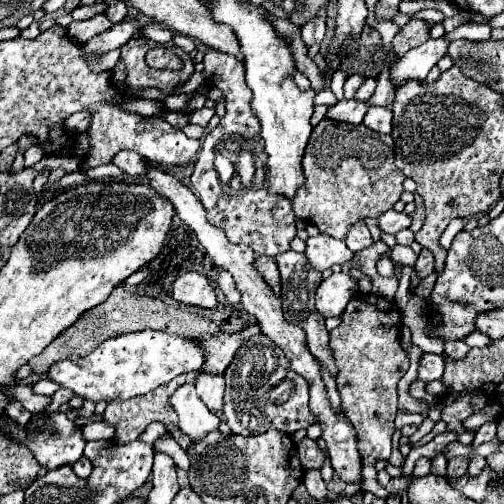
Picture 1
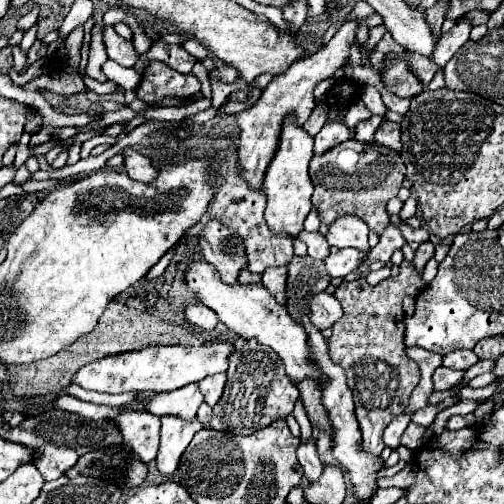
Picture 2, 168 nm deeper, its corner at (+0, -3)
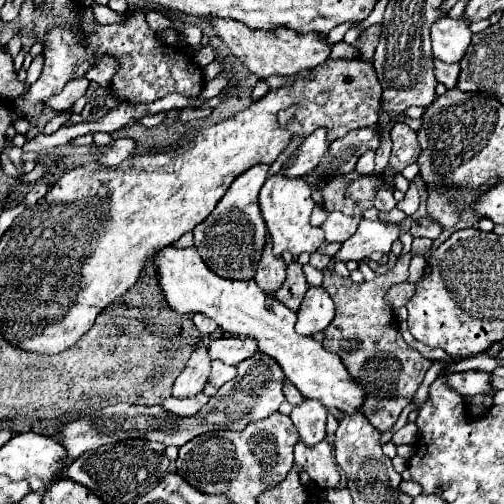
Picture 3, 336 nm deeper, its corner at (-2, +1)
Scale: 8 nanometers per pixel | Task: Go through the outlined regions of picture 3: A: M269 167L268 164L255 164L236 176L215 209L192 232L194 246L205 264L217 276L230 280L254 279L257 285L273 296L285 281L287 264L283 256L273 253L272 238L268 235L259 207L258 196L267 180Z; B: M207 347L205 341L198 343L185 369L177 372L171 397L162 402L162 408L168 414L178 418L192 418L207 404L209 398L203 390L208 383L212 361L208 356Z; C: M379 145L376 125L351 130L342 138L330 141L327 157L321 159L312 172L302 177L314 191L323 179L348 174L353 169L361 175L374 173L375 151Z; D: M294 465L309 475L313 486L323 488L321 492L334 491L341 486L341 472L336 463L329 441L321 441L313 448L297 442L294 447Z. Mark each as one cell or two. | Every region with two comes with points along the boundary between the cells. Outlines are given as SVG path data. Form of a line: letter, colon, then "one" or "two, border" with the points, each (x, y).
A: two, border (267, 234), (254, 271), (254, 278)
B: two, border (202, 393), (199, 392), (189, 397), (171, 397)
C: two, border (374, 151), (366, 150), (356, 161), (354, 169)
D: one

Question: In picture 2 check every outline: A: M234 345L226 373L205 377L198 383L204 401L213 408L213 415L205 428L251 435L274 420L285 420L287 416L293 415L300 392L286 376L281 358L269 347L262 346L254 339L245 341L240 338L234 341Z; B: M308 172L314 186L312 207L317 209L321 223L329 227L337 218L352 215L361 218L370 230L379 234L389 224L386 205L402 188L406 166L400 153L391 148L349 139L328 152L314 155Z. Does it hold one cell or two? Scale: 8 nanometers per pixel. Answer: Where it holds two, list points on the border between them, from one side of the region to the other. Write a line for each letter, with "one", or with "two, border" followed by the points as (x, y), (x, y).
A: two, border (226, 373), (226, 382), (222, 393), (212, 407)
B: one

